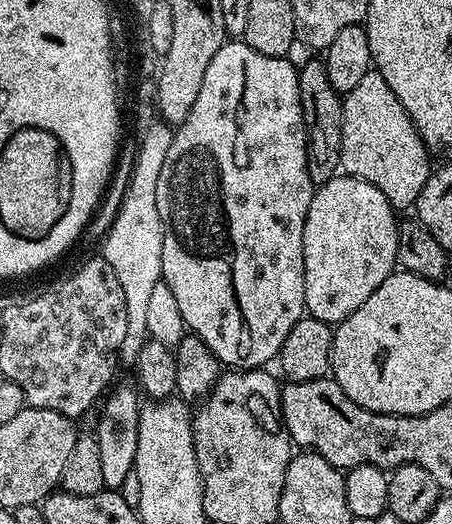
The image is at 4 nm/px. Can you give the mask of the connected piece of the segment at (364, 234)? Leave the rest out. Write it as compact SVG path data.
M343 174L319 185L302 230L307 315L329 326L350 318L397 267L397 254L398 216L378 186Z

